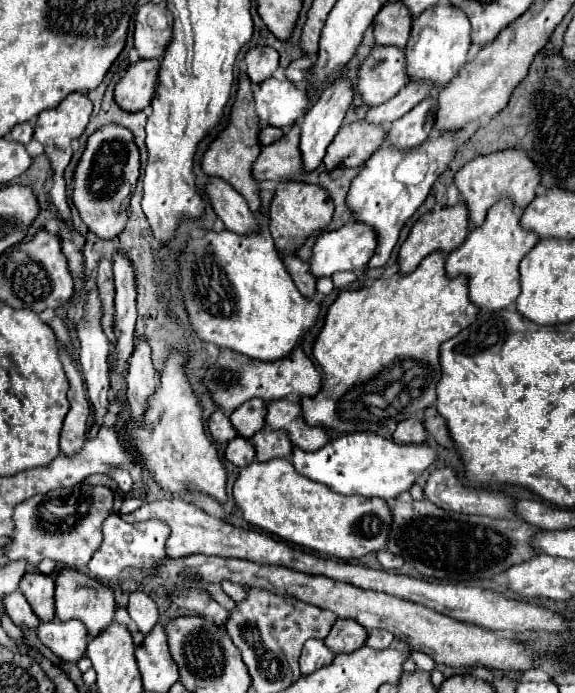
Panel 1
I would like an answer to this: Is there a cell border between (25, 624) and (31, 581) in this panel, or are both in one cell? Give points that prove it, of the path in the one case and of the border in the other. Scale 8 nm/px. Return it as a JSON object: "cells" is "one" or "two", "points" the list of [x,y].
{"cells":"two","points":[[18,590],[26,597],[28,604],[32,607],[34,614],[41,620],[41,623]]}

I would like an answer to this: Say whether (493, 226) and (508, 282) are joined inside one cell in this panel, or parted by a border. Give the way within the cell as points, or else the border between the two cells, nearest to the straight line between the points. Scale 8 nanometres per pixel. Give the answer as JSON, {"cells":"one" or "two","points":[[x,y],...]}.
{"cells":"one","points":[[490,245]]}

